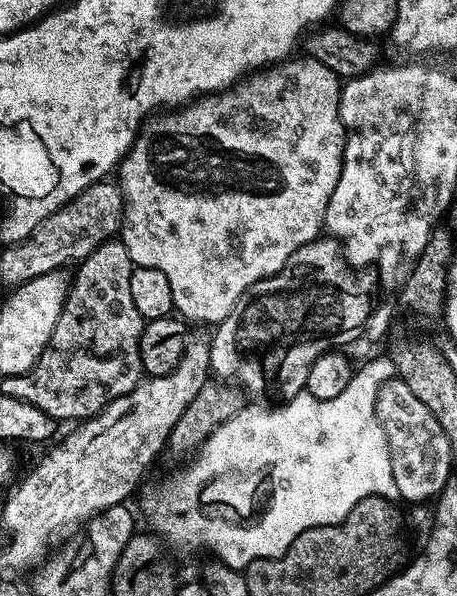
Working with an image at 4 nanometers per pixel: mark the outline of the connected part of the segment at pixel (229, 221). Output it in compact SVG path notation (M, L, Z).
M307 56L293 57L275 64L269 64L239 81L219 94L205 94L187 106L157 113L141 125L136 143L128 150L125 158L118 162L118 185L124 193L124 225L122 241L126 252L130 252L133 267L158 268L166 280L170 280L170 292L174 295L173 311L189 324L212 322L219 324L230 316L238 300L258 280L276 274L290 260L298 248L316 241L324 230L324 213L330 196L338 184L338 176L344 163L344 125L340 119L340 92L342 79L326 64Z

